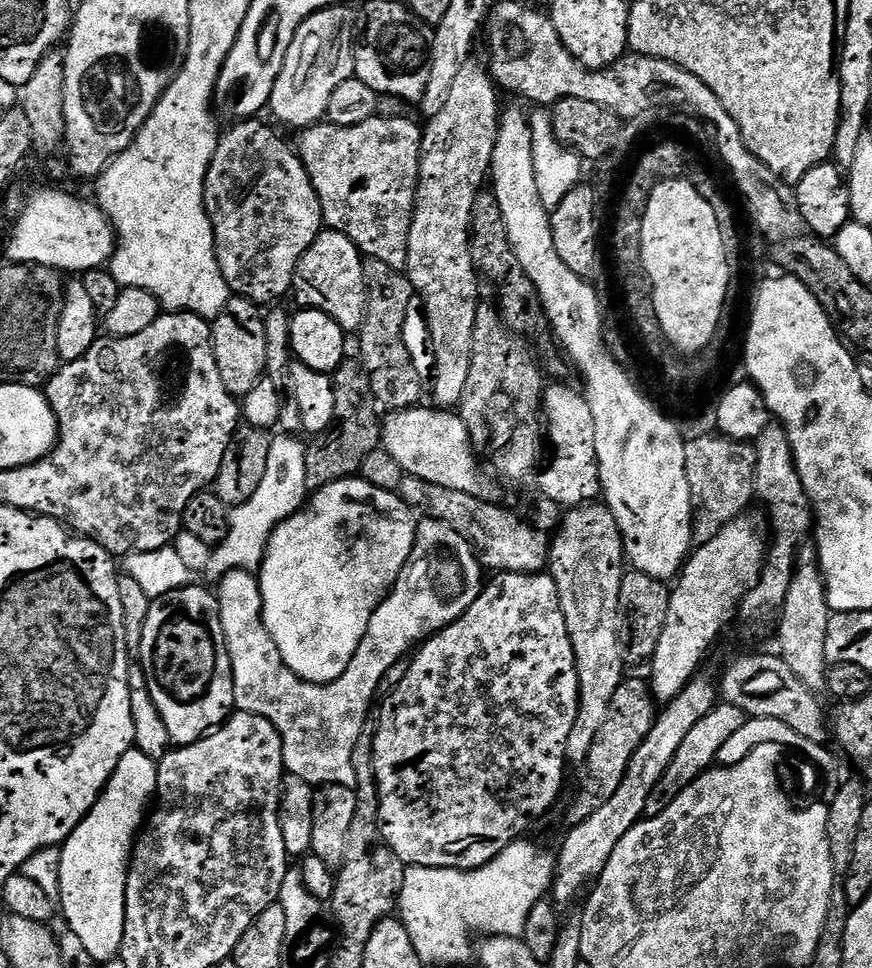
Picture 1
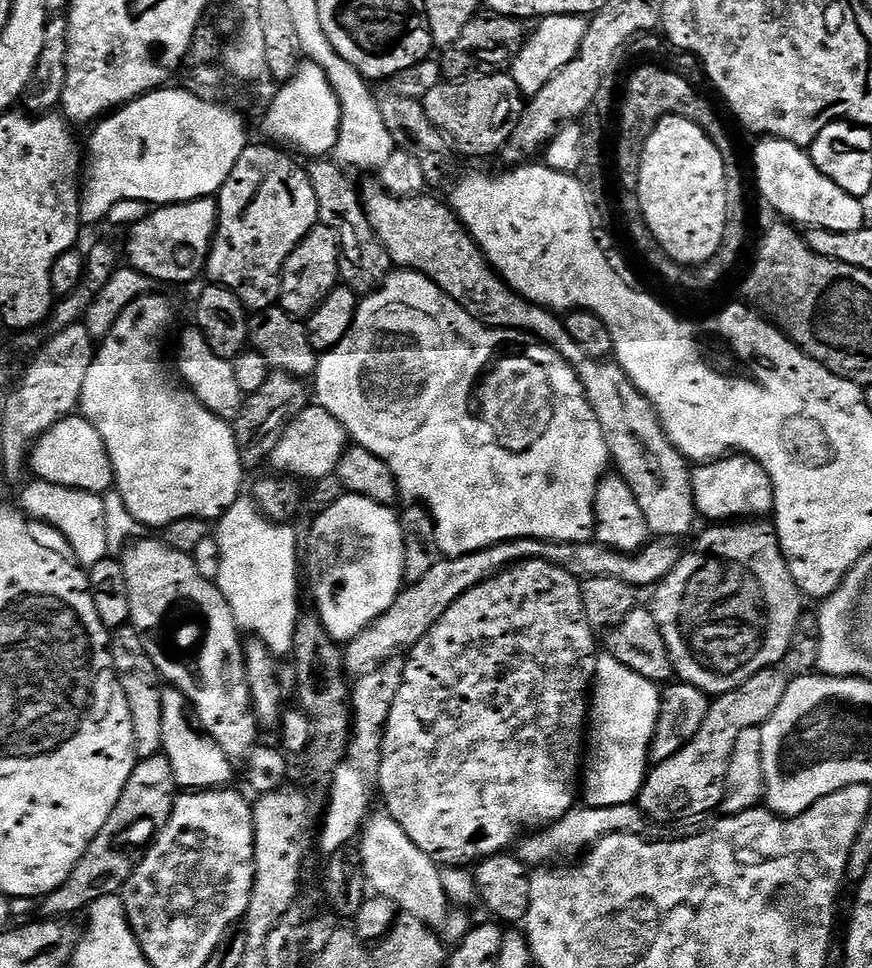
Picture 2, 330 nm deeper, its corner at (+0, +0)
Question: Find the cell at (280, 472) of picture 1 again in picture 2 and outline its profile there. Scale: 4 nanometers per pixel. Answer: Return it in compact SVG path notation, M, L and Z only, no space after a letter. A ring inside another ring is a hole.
M241 498L220 517L214 538L220 547L220 569L214 583L226 598L241 633L262 641L277 658L291 657L295 624L302 611L296 597L300 580L296 577L295 530L267 520L255 500Z

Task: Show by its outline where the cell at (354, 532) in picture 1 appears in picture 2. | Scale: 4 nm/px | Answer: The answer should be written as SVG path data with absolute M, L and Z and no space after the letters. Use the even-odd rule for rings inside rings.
M345 494L334 506L319 513L308 536L308 572L312 575L312 588L316 591L314 608L320 613L325 630L337 642L354 639L362 630L370 627L376 619L400 596L405 587L404 540L400 517L386 504L370 498Z

